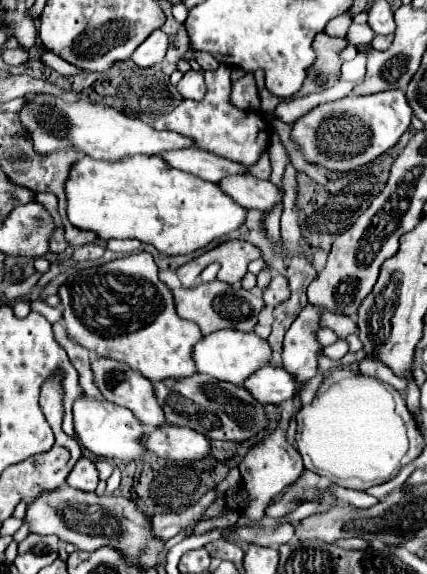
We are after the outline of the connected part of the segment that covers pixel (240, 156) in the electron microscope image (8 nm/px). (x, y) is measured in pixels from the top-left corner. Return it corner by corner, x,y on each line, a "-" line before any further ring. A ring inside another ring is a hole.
221,65
215,71
205,71
207,95
203,101
183,101
173,113
163,116
154,123
157,130
175,131
183,137
193,139
195,147
219,155
223,159
241,163
245,167
259,159
259,153
269,145
269,125
261,113
241,111
229,103
229,67

